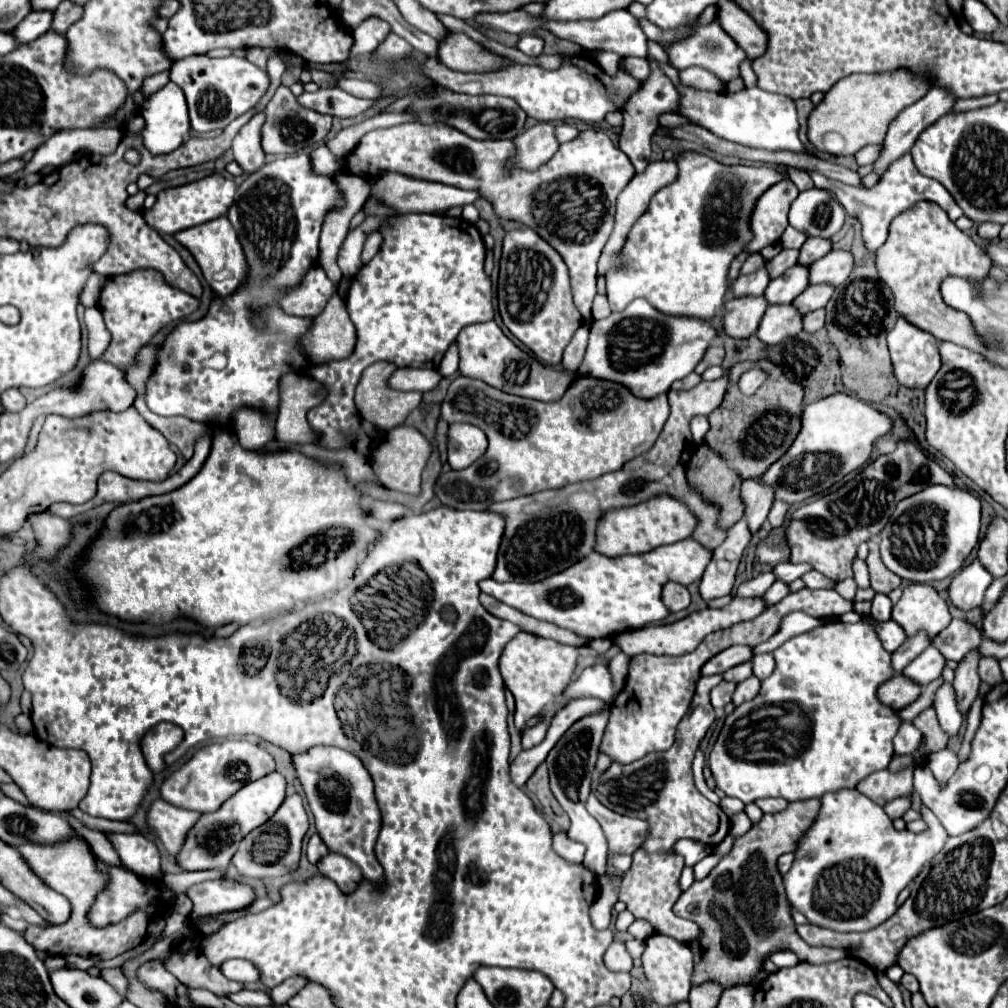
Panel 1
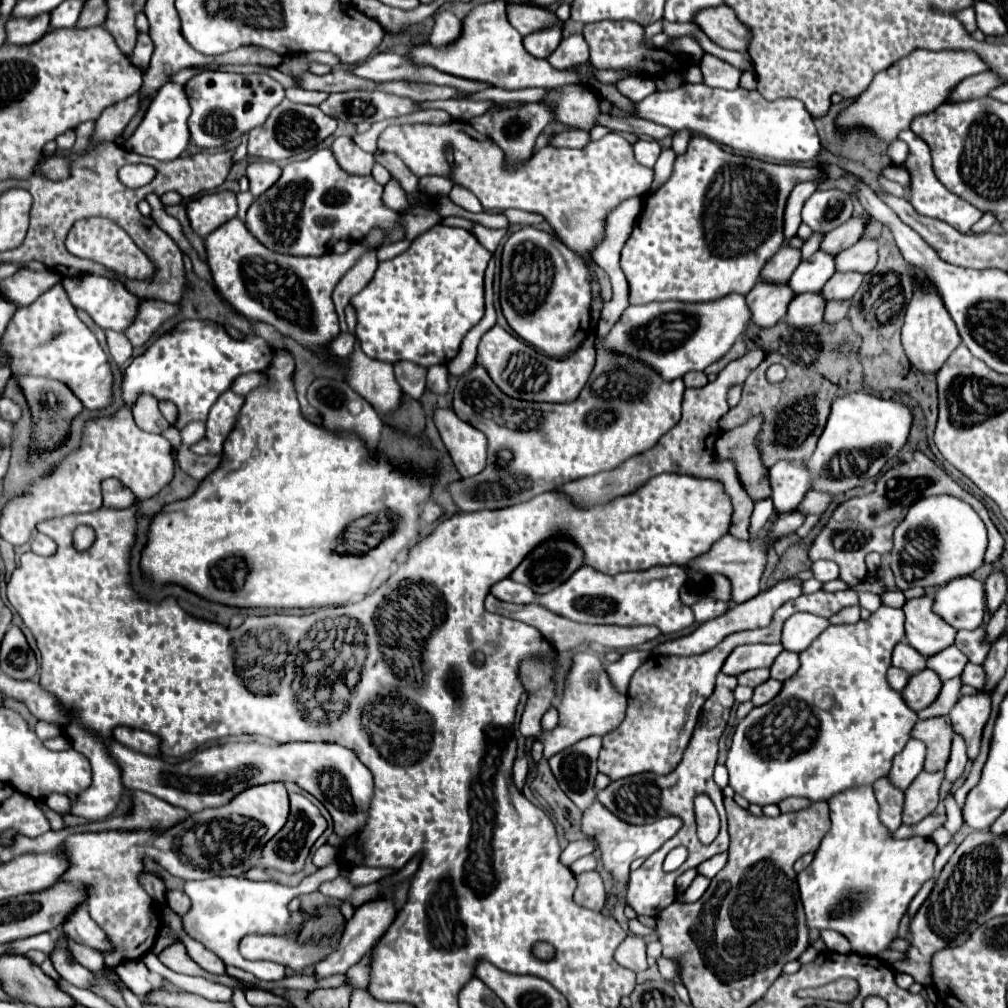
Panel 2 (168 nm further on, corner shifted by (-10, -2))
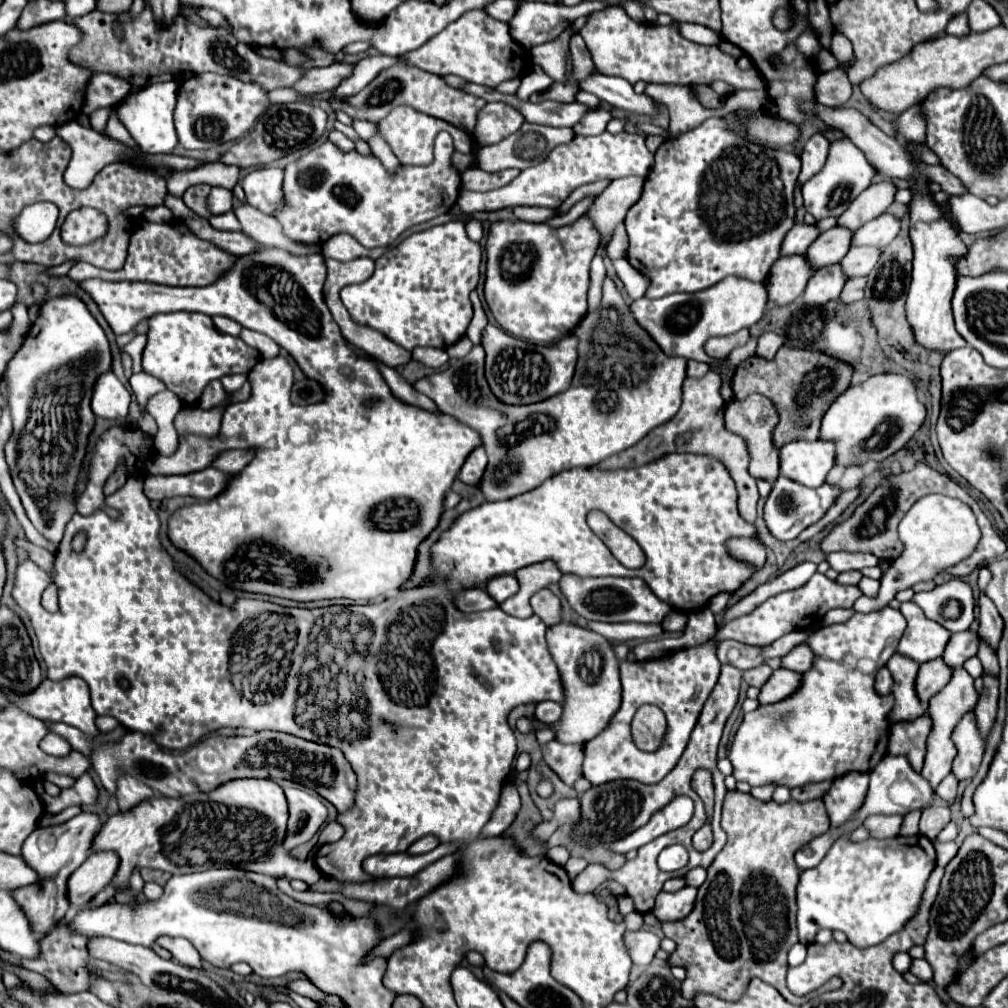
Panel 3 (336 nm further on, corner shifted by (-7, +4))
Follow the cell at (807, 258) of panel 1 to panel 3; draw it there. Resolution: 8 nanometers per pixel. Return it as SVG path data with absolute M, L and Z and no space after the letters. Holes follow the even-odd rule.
M886 180L878 182L878 184L872 184L838 218L838 224L846 226L850 230L862 228L866 222L878 218L880 214L884 214L888 210L888 206L894 202L896 190L898 188L892 182L886 182Z

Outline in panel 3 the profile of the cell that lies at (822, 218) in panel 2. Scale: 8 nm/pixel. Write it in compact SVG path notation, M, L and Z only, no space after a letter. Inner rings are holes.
M846 136L832 140L826 164L822 166L822 172L818 172L818 176L812 176L802 186L806 212L810 212L816 220L822 220L828 216L840 216L850 206L850 202L862 190L866 190L870 186L870 182L876 174L878 174L878 170L866 160L866 154L858 146L850 144L850 140L846 140Z

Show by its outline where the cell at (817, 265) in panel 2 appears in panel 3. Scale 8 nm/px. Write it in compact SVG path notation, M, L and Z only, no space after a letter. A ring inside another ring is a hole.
M834 226L834 228L822 232L806 252L810 264L814 268L822 268L822 266L840 262L846 256L846 252L850 250L852 236L854 236L854 232L850 232L848 228L842 228L842 226Z

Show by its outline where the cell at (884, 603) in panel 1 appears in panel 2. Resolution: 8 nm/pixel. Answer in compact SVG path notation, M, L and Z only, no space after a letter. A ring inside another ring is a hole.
M881 606L867 620L859 620L857 624L829 626L811 642L809 648L799 654L799 672L783 682L781 694L773 698L773 702L753 708L739 722L733 734L725 766L729 770L729 786L735 790L735 794L741 794L745 800L749 800L749 804L759 806L777 804L789 796L819 802L851 788L871 786L875 780L889 774L893 756L905 748L913 726L919 720L885 678L891 666L891 652L905 636L903 622L905 616L901 608ZM819 692L831 692L833 702L829 706L819 704Z

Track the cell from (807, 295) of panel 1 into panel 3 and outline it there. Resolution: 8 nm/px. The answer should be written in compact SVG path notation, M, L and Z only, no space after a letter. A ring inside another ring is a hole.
M852 246L848 250L848 254L842 258L842 268L846 272L848 278L854 276L868 276L874 268L874 264L878 264L882 256L882 248L872 248L872 246Z

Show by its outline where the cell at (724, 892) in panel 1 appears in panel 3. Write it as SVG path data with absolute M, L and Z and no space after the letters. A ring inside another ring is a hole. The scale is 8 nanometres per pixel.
M740 790L728 792L722 808L722 830L728 834L724 850L716 856L708 868L706 882L698 888L694 910L680 922L662 924L666 938L676 942L676 950L668 960L668 966L686 968L686 980L682 982L682 994L692 1000L696 992L708 992L722 1000L738 1000L752 978L760 978L774 986L788 1002L802 1004L804 998L796 998L786 988L788 950L798 942L796 932L796 884L800 870L796 868L794 854L812 838L824 834L830 828L828 812L822 800L796 802L788 800L778 804L774 800L762 802Z

